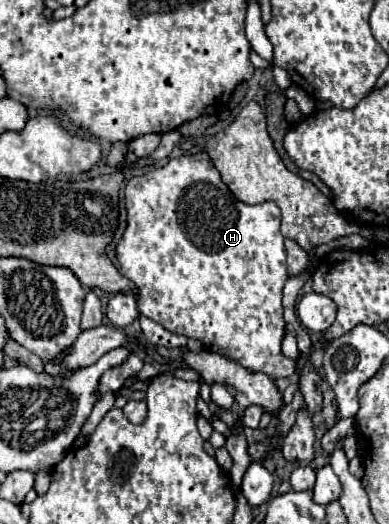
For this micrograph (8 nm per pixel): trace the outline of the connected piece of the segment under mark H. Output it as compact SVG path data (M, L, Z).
M197 152L197 154L185 154L179 158L171 158L165 166L153 168L141 176L133 176L127 182L125 188L125 202L127 202L127 230L123 234L121 244L117 246L117 258L119 258L119 270L125 278L137 284L137 306L139 312L155 322L159 322L163 328L175 334L183 334L187 338L195 338L203 342L205 348L229 356L237 362L241 362L249 370L259 370L265 372L269 378L287 378L295 372L295 360L289 360L281 354L281 340L285 332L285 322L283 322L283 304L281 304L281 294L283 286L287 282L287 266L285 266L285 246L283 246L283 236L281 236L281 210L275 202L261 202L255 206L249 206L245 202L239 202L231 190L223 184L219 170L213 166L211 158L207 152Z

